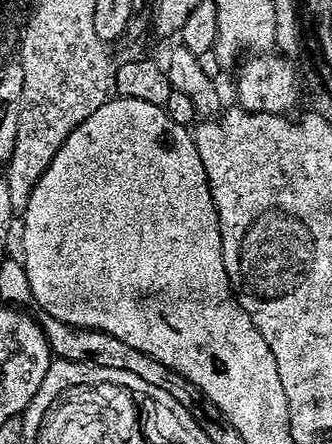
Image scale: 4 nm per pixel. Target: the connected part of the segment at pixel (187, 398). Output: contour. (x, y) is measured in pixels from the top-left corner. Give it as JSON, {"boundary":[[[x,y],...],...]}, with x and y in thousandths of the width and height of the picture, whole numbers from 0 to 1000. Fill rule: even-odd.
{"boundary":[[[235,748],[226,761],[163,761],[160,779],[175,779],[175,788],[160,795],[163,806],[196,806],[211,797],[211,811],[286,815],[325,829],[364,829],[373,838],[401,838],[449,869],[482,874],[482,883],[506,883],[506,892],[518,892],[518,901],[530,901],[572,930],[584,950],[602,937],[602,914],[614,914],[627,903],[627,892],[614,892],[614,883],[602,883],[602,874],[590,874],[590,865],[578,865],[572,856],[542,847],[542,838],[482,820],[482,811],[458,811],[458,802],[373,775],[373,766],[349,766],[349,757],[334,752]]]}

